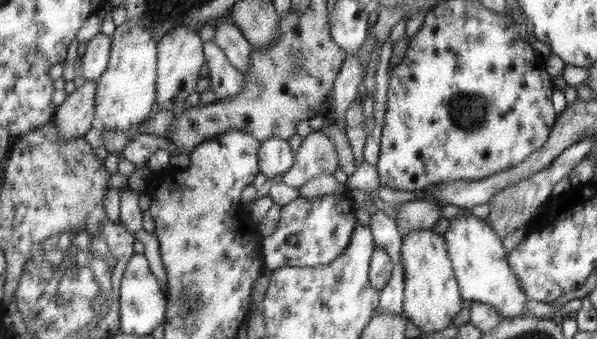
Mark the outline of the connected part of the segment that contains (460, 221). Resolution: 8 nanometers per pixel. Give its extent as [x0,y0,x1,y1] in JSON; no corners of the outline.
[442,213,528,318]

